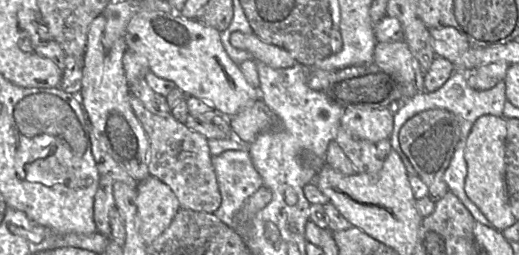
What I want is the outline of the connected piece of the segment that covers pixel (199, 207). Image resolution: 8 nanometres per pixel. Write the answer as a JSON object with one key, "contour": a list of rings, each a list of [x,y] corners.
{"contour":[[[130,95],[130,104],[149,138],[150,176],[156,177],[171,188],[178,198],[180,208],[214,213],[220,207],[222,198],[212,165],[208,139],[189,129],[172,115],[153,114],[133,95]]]}

